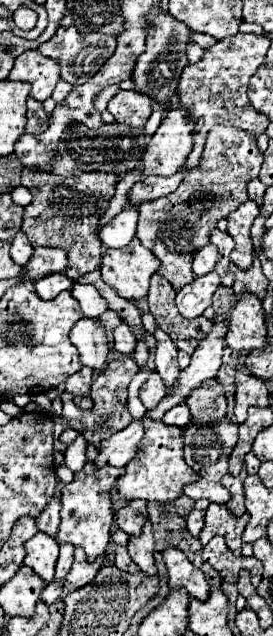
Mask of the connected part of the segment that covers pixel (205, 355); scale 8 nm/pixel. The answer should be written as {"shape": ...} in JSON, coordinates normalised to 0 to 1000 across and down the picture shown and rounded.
{"shape":[[[839,503],[780,506],[780,516],[758,525],[758,531],[707,553],[700,572],[678,582],[663,582],[656,607],[641,607],[641,619],[626,619],[626,626],[597,626],[575,635],[575,642],[560,642],[553,648],[538,648],[546,657],[590,660],[612,645],[626,645],[634,638],[648,638],[656,632],[678,632],[685,619],[700,613],[729,610],[736,601],[795,591],[795,582],[810,575],[817,547],[824,547],[824,538],[817,535],[824,535],[832,519],[839,519]]]}

